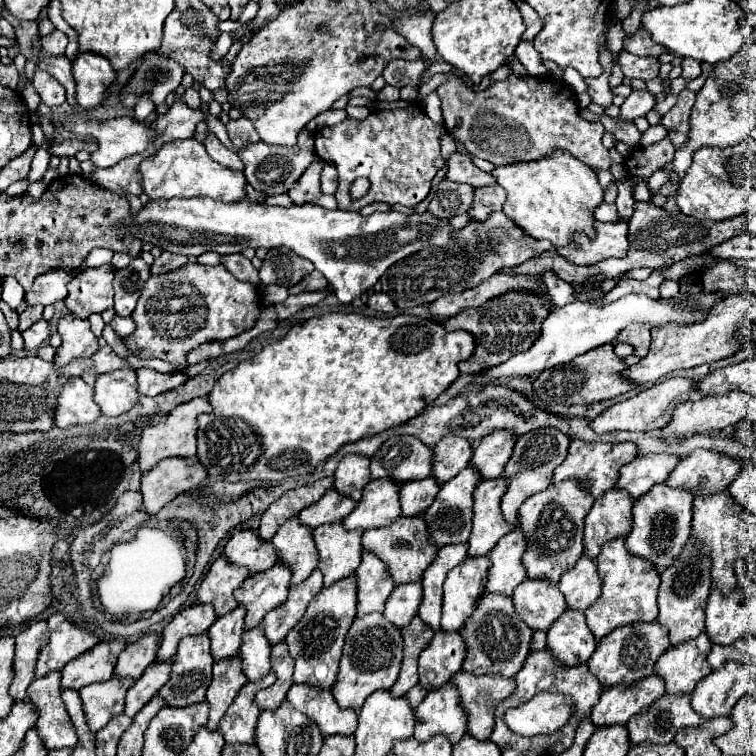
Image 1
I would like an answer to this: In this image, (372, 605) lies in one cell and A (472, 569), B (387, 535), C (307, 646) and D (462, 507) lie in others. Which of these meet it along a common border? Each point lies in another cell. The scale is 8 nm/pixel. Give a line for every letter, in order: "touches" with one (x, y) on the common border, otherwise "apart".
A: apart
B: touches (385, 565)
C: touches (355, 594)
D: apart

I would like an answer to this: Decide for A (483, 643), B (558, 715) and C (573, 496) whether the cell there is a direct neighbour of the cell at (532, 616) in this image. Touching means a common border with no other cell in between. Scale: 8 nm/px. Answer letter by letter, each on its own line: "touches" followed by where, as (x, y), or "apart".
A: touches (519, 615)
B: apart
C: touches (541, 580)

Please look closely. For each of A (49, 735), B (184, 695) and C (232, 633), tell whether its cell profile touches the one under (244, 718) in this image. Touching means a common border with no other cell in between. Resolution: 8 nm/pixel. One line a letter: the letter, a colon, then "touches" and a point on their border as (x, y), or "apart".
A: apart
B: apart
C: apart

